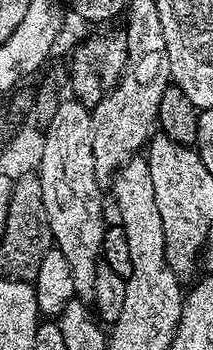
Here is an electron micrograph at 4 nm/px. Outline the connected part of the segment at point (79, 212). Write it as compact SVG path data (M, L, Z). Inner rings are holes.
M63 101L58 105L54 119L45 132L45 149L38 168L42 185L42 205L46 205L46 221L50 221L50 233L54 247L66 257L74 277L75 298L91 301L94 297L96 267L102 262L100 246L104 236L104 203L100 200L101 180L95 175L94 152L91 148L91 110L77 101Z

